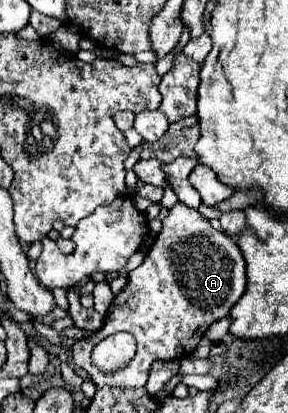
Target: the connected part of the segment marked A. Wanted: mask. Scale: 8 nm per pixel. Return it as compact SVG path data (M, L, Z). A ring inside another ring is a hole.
M177 203L163 219L163 229L145 255L145 261L129 273L127 287L113 299L105 325L93 337L73 343L73 361L87 371L97 387L143 387L153 361L189 357L209 325L227 317L243 293L245 259L237 243L215 231L199 211ZM119 331L127 331L137 339L137 355L125 367L103 373L89 363L91 351L99 341Z

